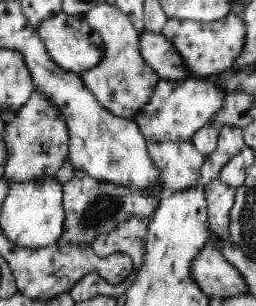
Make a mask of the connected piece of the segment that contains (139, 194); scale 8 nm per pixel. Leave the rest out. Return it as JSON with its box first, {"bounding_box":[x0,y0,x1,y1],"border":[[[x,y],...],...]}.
{"bounding_box":[59,171,167,247],"border":[[[75,171],[74,177],[63,183],[65,221],[64,233],[59,242],[66,243],[69,247],[91,247],[96,240],[114,232],[116,225],[123,224],[124,221],[151,221],[167,194],[159,178],[134,191],[129,186],[101,182],[88,176],[86,172]]]}

